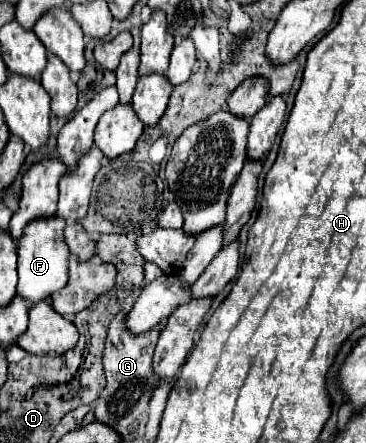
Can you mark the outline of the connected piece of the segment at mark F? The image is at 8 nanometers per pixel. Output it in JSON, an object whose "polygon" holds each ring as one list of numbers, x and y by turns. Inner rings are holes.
{"polygon":[[51,216,47,220,33,220,33,224,25,226,25,232,19,240,19,284,17,294,29,300,29,304,37,304,49,298,53,292,61,290,67,284,67,260,69,248,63,240,65,220,61,216]]}

